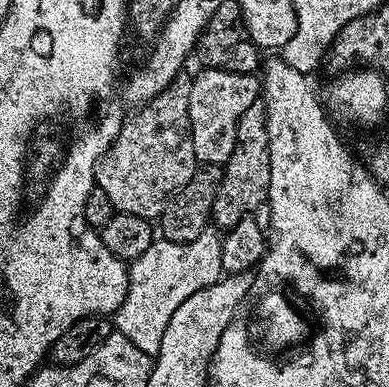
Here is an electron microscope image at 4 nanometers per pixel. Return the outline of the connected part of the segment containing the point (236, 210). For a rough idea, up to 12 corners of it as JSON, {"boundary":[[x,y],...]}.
{"boundary":[[267,111],[241,114],[211,220],[236,228],[269,190]]}

